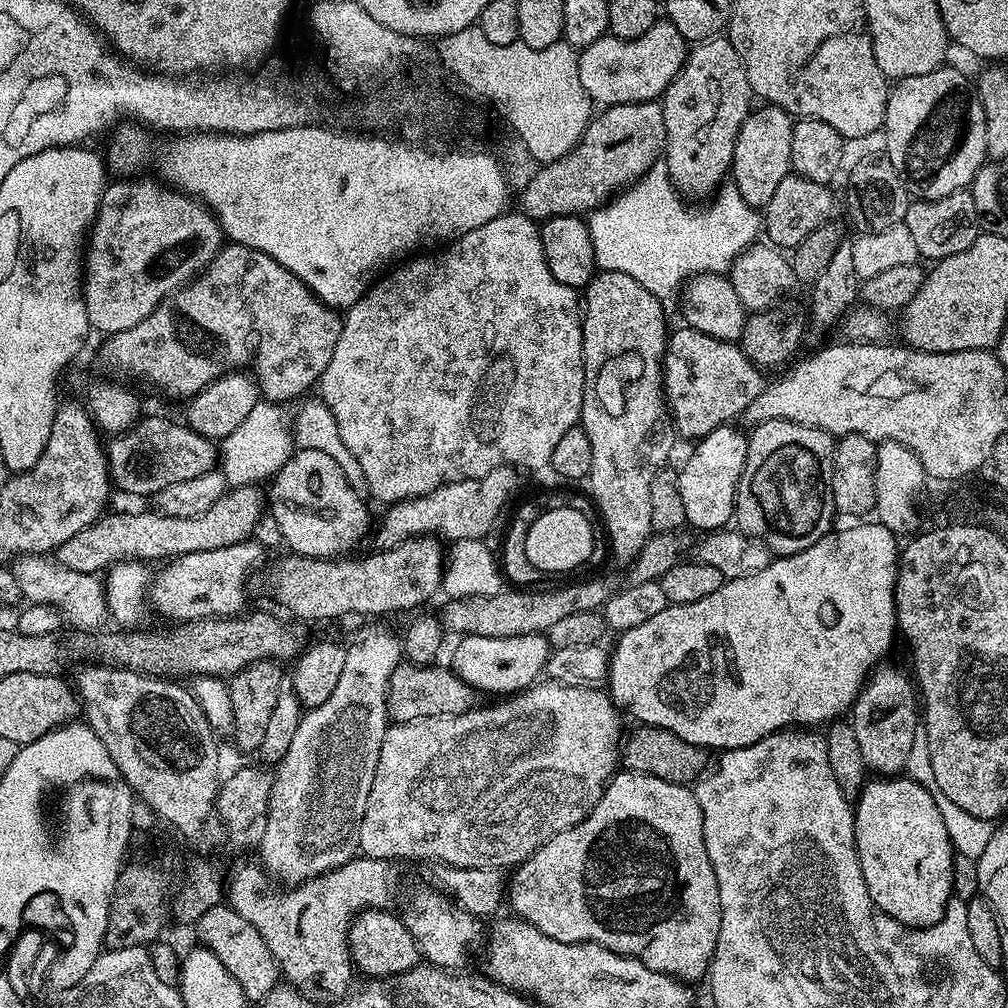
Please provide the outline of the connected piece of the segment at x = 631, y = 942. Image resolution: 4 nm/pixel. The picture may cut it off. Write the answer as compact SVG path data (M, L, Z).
M620 770L604 786L602 798L590 810L590 814L582 822L578 822L570 830L562 830L562 834L554 834L539 848L534 855L524 860L511 873L510 883L506 888L506 900L519 919L530 926L542 930L542 934L550 934L550 938L558 938L558 942L567 944L601 944L611 952L623 956L633 956L640 960L650 970L665 972L668 976L675 976L678 980L693 982L703 981L708 974L708 965L711 961L720 929L720 899L718 898L718 878L714 878L714 866L710 866L710 858L706 854L706 842L702 830L702 806L698 806L695 791L687 784L662 782L662 778L654 778L646 774Z

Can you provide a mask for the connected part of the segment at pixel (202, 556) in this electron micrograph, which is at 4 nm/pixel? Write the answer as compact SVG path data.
M251 539L243 540L234 546L222 546L222 550L202 550L198 554L186 554L175 557L165 563L160 573L155 573L150 584L150 604L157 608L164 616L174 618L176 622L189 620L210 620L213 618L236 618L244 608L244 583L248 575L263 562L265 549Z

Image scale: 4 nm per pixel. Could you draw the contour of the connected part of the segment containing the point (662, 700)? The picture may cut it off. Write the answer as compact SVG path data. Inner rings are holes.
M856 522L853 528L844 528L827 532L814 546L802 550L793 556L774 558L766 570L750 574L746 578L725 580L724 585L706 598L689 604L669 604L662 614L654 614L650 622L634 626L634 630L619 633L616 649L613 647L608 661L607 691L617 708L628 712L644 726L665 728L678 738L690 742L705 750L727 750L750 746L771 732L782 732L793 726L821 726L843 717L851 709L856 695L864 687L871 671L881 663L880 660L892 648L892 639L897 639L896 627L896 573L900 567L901 549L896 548L897 533L884 524Z

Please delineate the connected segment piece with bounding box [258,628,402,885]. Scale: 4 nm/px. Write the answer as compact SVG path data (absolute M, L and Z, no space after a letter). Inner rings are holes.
M364 628L347 649L346 666L342 666L334 694L322 706L301 715L298 730L294 730L287 750L275 765L276 776L271 777L272 793L266 830L258 845L259 859L289 885L341 868L359 853L362 818L377 773L382 740L390 727L388 683L392 671L402 662L401 637Z

